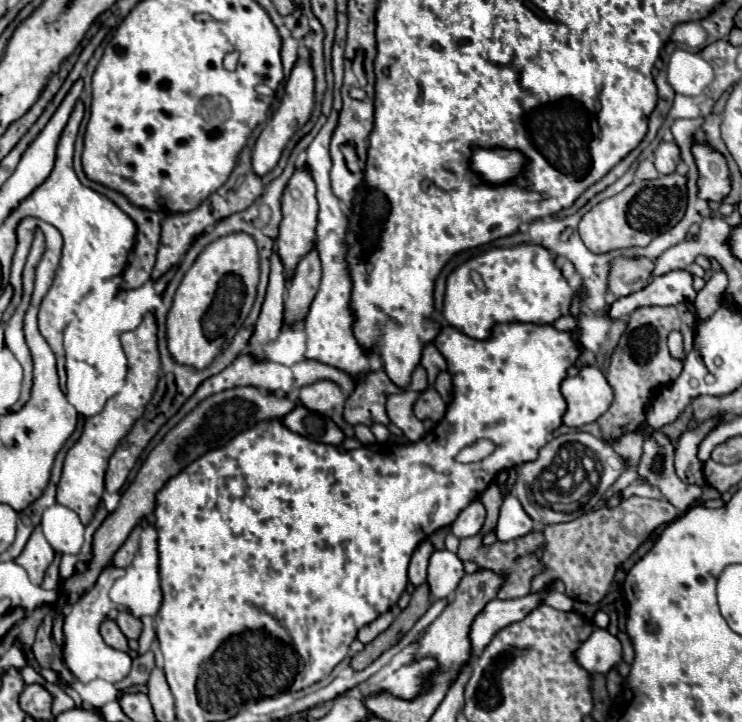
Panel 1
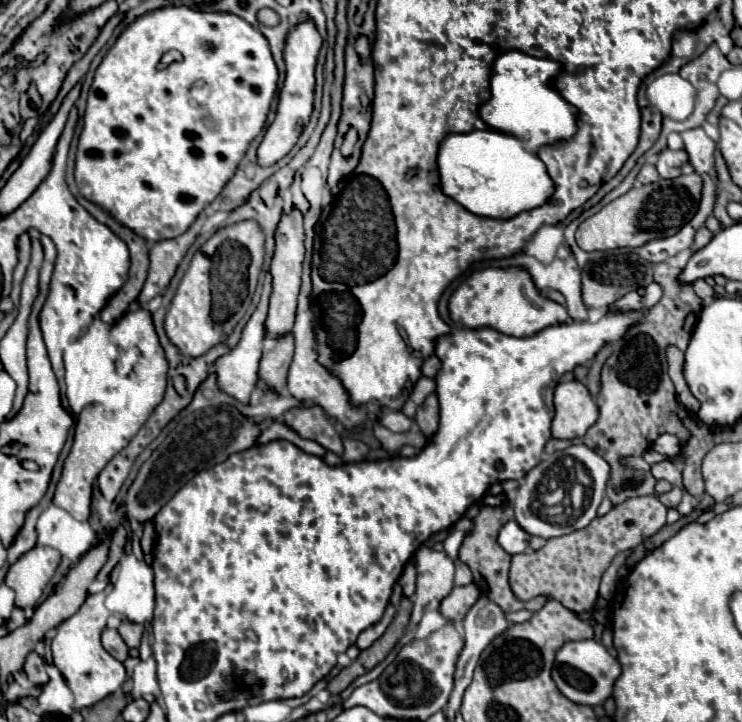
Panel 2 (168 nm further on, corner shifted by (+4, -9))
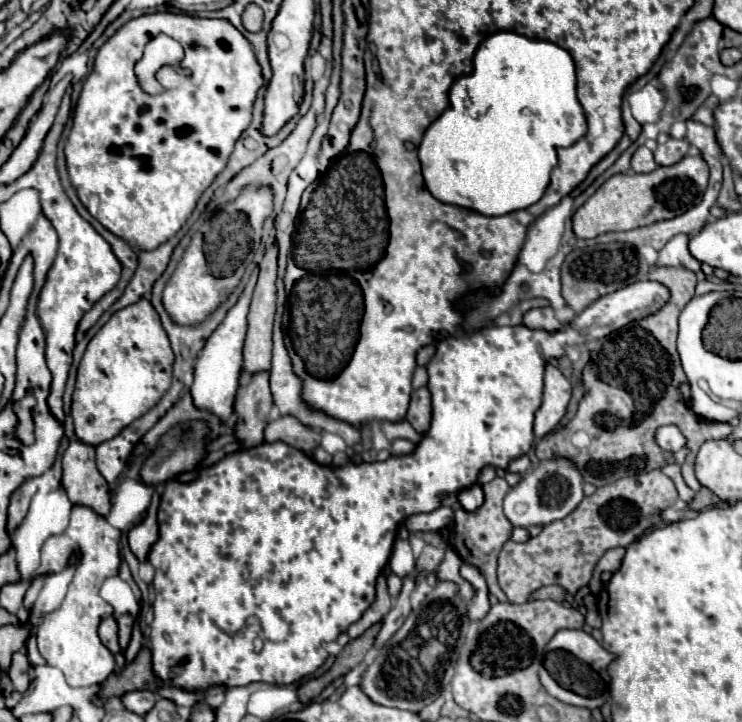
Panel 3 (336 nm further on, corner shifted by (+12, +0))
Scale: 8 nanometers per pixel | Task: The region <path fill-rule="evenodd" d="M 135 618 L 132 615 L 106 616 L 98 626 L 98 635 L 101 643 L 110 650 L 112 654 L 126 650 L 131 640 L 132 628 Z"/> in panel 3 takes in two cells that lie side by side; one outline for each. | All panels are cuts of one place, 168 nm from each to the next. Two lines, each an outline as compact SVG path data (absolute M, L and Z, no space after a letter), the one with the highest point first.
M113 614L111 616L106 616L101 620L97 632L101 643L103 643L112 654L121 651L118 624L117 621L115 621L115 616Z
M130 614L118 615L115 616L115 621L117 621L118 624L119 645L121 650L126 650L129 644L128 642L131 640L130 637L132 636L135 618L132 618Z

